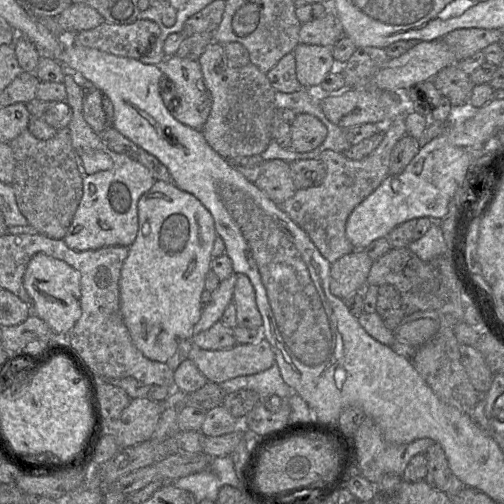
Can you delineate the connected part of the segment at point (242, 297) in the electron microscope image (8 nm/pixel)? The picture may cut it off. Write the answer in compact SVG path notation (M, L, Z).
M245 274L236 275L232 303L236 308L237 325L251 329L261 329L263 320L257 308L254 287Z

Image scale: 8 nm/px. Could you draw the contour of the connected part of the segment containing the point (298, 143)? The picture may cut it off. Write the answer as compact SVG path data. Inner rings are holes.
M297 114L291 122L290 149L299 153L313 151L325 141L327 134L326 126L316 116Z

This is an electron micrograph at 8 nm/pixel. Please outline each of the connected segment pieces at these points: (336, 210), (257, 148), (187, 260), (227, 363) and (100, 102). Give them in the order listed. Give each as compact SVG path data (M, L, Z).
M403 107L402 111L398 111L394 118L383 125L383 141L370 155L361 160L349 159L343 153L333 150L321 152L317 159L321 160L326 166L326 176L322 183L315 187L297 189L291 198L279 205L290 219L306 232L322 256L331 264L355 250L345 233L347 219L354 208L373 193L388 175L391 175L390 159L392 150L397 142L407 134L405 123L407 111L410 111L409 107Z
M214 41L197 61L212 100L210 114L201 129L207 143L225 159L260 155L271 141L271 125L276 110L276 91L267 74L251 62L242 67L231 65L223 45Z
M156 180L150 190L140 197L138 201L138 232L134 242L129 246L128 256L121 268L119 294L120 313L130 338L136 348L148 359L165 363L174 355L180 342L191 340L193 327L199 321L202 312L200 299L205 289L206 275L211 268L212 248L216 237L217 233L211 213L194 195L179 189L174 183Z
M262 339L259 343L236 343L225 350L204 350L192 346L188 359L208 381L220 384L270 368L275 363L275 354L269 342Z
M94 90L83 99L83 117L95 133L111 128L114 110L110 99L99 90Z

